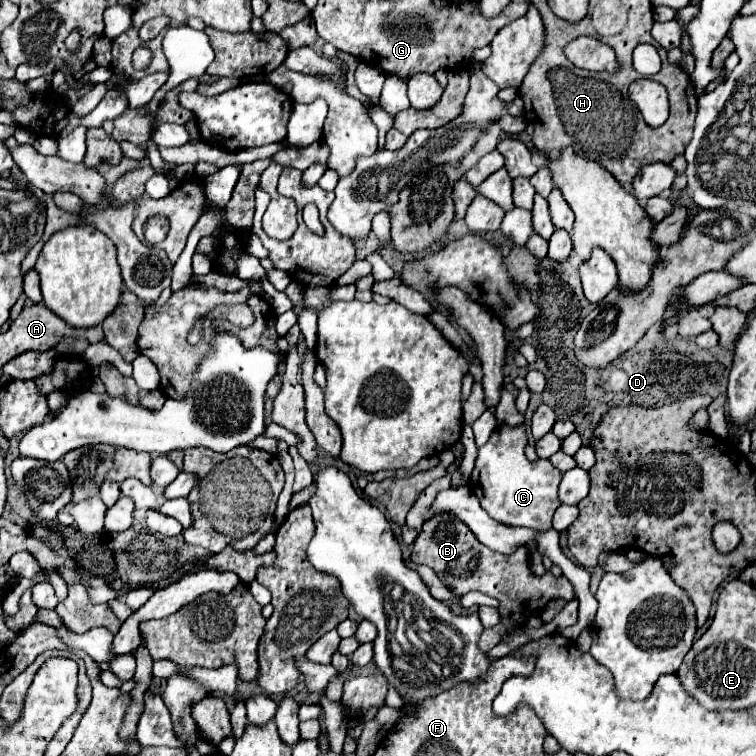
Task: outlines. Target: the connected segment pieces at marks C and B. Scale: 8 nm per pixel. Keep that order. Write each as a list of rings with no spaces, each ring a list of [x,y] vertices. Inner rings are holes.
[[[498,426],[490,440],[478,450],[476,466],[468,486],[480,500],[480,506],[490,518],[504,526],[524,526],[538,532],[550,529],[552,514],[562,504],[558,498],[558,484],[562,474],[550,464],[550,460],[530,462],[524,454],[526,430],[524,426]]]
[[[440,514],[424,522],[412,546],[412,560],[416,564],[430,566],[436,572],[436,576],[440,576],[440,580],[448,588],[452,588],[452,592],[456,592],[458,596],[470,590],[480,590],[500,602],[500,628],[486,628],[482,632],[478,640],[482,652],[494,648],[512,626],[524,626],[530,616],[538,616],[538,612],[542,612],[550,600],[564,598],[566,602],[570,602],[575,598],[574,588],[565,576],[532,574],[528,566],[528,550],[524,546],[520,546],[510,556],[494,552],[488,546],[480,544],[476,536],[450,514],[448,516]]]

